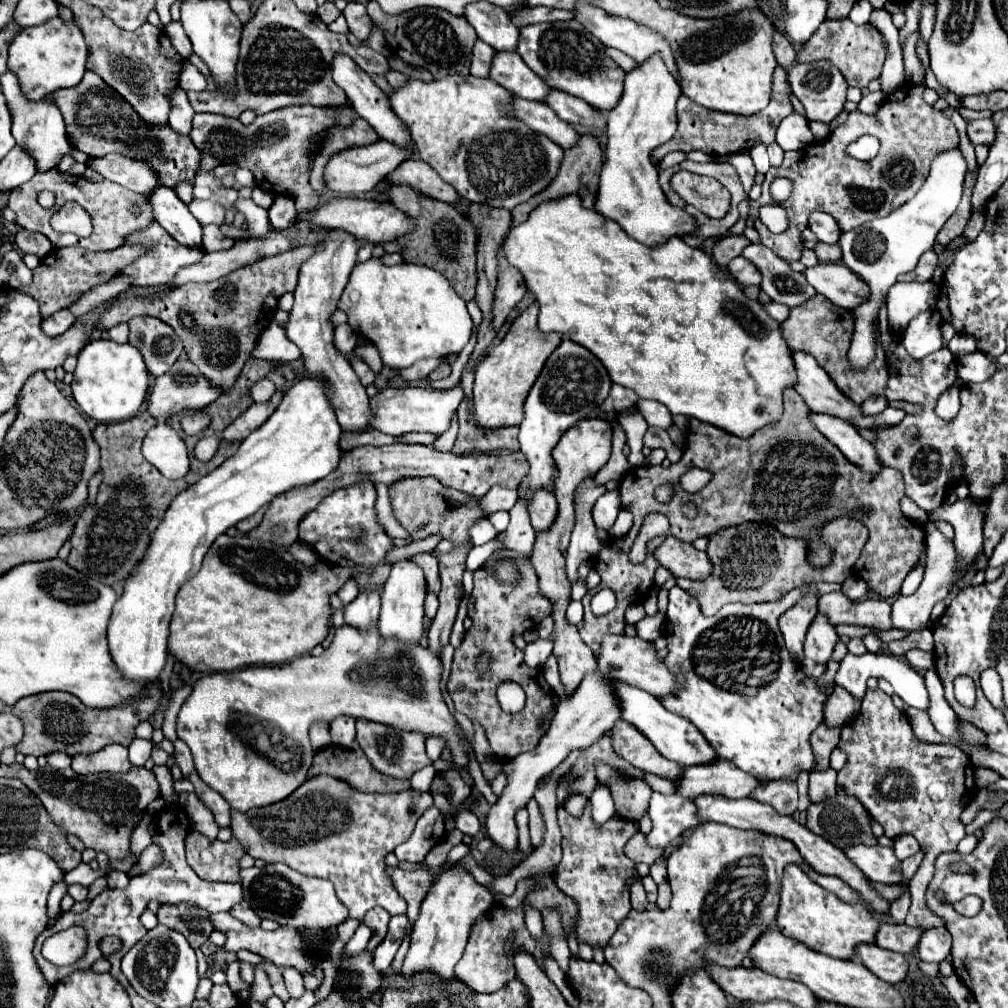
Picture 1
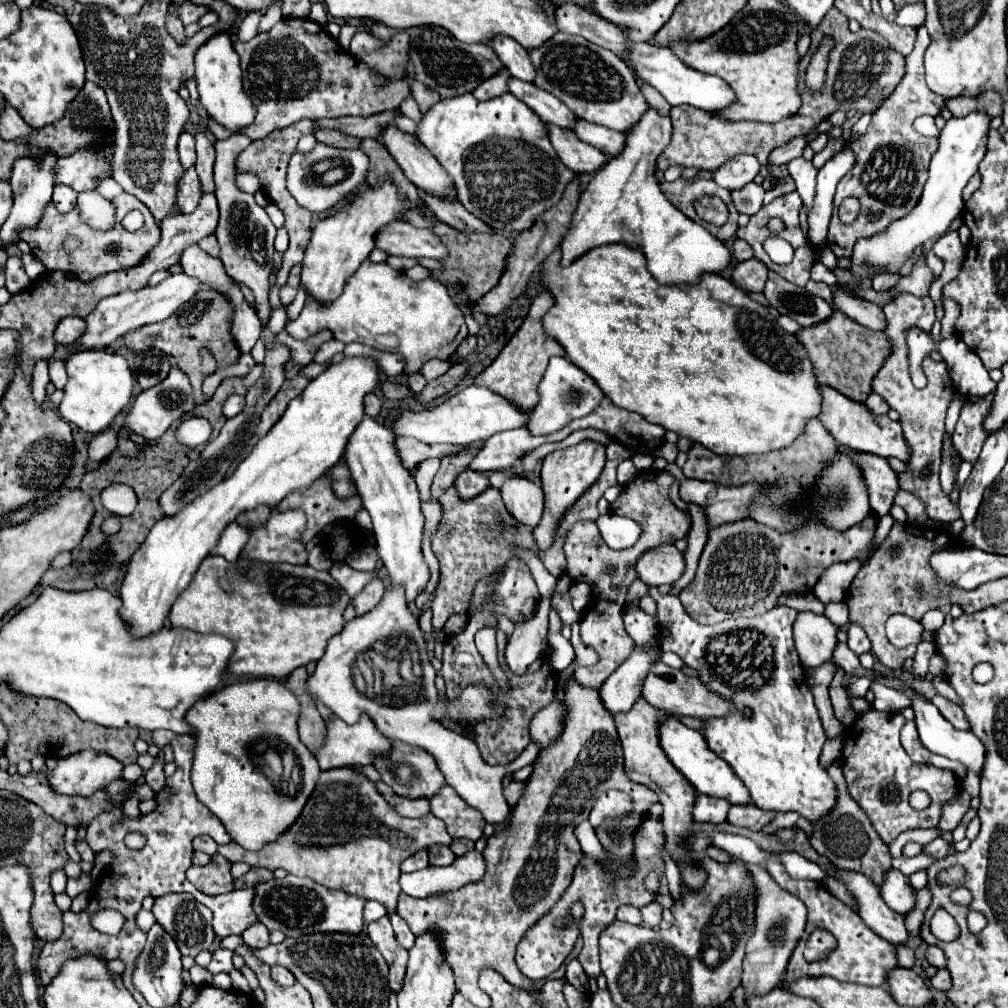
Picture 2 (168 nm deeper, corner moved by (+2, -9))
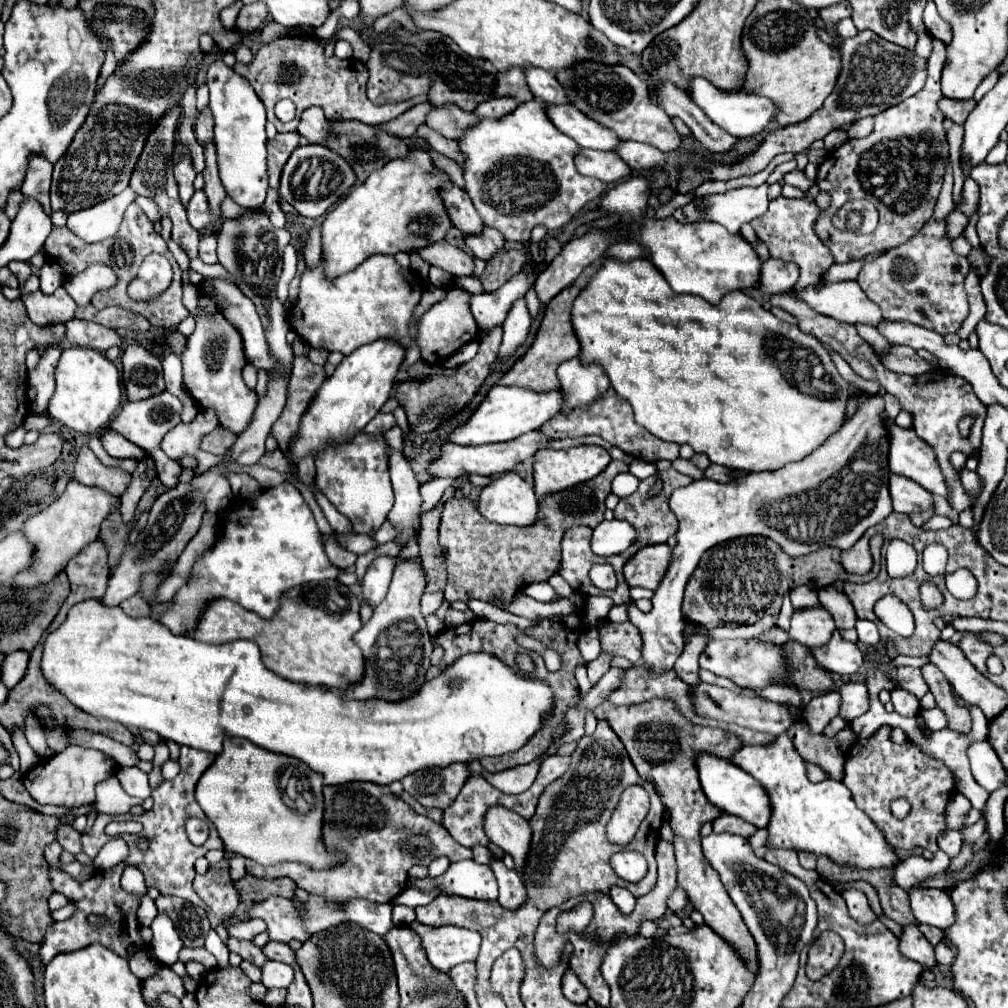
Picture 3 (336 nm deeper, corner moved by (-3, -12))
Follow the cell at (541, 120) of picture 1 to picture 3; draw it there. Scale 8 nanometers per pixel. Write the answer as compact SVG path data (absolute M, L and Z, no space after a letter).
M582 148L580 154L576 154L574 164L582 176L592 176L606 184L614 184L630 174L628 164L622 158L618 158L616 152Z

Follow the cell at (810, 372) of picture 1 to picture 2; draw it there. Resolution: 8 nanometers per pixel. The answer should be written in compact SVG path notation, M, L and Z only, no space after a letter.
M823 385L821 393L823 393L823 409L821 409L819 419L839 445L845 445L845 447L851 447L851 449L863 451L863 453L873 453L873 455L879 455L885 459L897 457L903 463L909 463L911 447L907 445L907 441L903 437L903 429L901 429L899 421L891 421L887 415L873 415L865 403L849 401L849 397L837 393L833 387Z

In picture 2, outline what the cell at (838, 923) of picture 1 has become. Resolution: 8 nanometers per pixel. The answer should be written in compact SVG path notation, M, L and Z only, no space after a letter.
M771 857L767 861L767 871L773 875L773 879L787 889L789 893L797 895L809 909L809 919L807 919L807 927L805 927L805 937L809 937L809 933L813 933L815 929L827 929L829 933L833 933L833 937L837 939L837 949L831 951L829 959L823 959L821 963L807 963L803 959L803 949L805 943L801 941L787 965L787 973L785 973L785 981L783 987L789 985L789 981L797 981L797 977L833 977L837 981L847 981L847 983L859 983L859 985L871 985L871 987L885 987L887 975L889 971L893 971L895 967L899 967L897 963L897 955L895 955L895 945L891 945L889 941L881 939L877 933L873 933L863 921L861 917L857 917L857 913L853 909L849 909L845 903L841 903L837 897L833 897L825 887L821 887L821 895L819 895L819 887L815 887L813 881L797 881L791 879L785 867L781 865L779 857Z

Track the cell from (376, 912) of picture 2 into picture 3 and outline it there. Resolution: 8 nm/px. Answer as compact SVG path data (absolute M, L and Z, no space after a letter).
M404 890L392 904L404 904L404 906L410 906L410 908L416 908L416 906L422 906L422 904L430 904L434 898L438 896L438 892L420 892L420 890Z

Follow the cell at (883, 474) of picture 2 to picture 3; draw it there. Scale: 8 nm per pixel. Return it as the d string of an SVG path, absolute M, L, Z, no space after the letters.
M890 474L890 496L894 504L894 512L910 514L920 512L920 508L932 508L932 496L928 490L918 486L914 480Z

